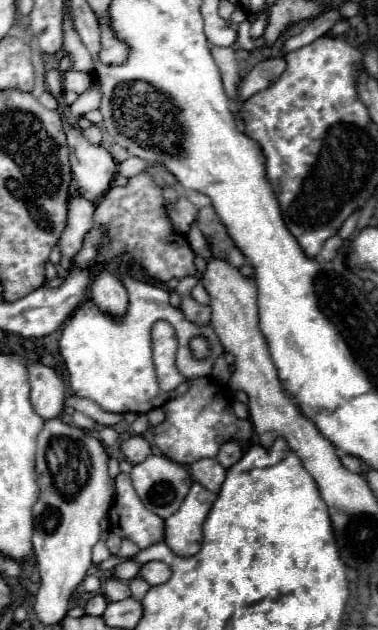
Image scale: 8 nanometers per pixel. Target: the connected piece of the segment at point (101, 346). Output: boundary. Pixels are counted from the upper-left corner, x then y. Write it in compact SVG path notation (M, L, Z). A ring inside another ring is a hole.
M124 275L124 287L130 295L130 303L128 303L126 317L120 321L100 313L100 309L92 301L82 303L74 311L74 315L64 323L64 329L62 329L62 357L66 363L70 387L78 397L92 399L108 413L148 413L150 409L154 409L150 407L154 405L154 401L156 401L156 407L162 407L164 401L178 397L188 389L188 383L178 385L170 393L164 393L158 387L154 365L152 365L152 343L150 343L150 329L156 321L164 319L176 329L176 337L178 337L176 365L178 365L178 371L186 379L210 375L212 365L214 365L214 359L202 359L202 361L194 359L192 349L190 349L192 337L198 337L198 335L206 337L210 343L210 351L216 357L224 349L218 337L212 333L212 327L192 325L180 313L180 309L170 305L168 291L162 289L160 285L136 281ZM142 405L148 405L148 407L142 407Z

